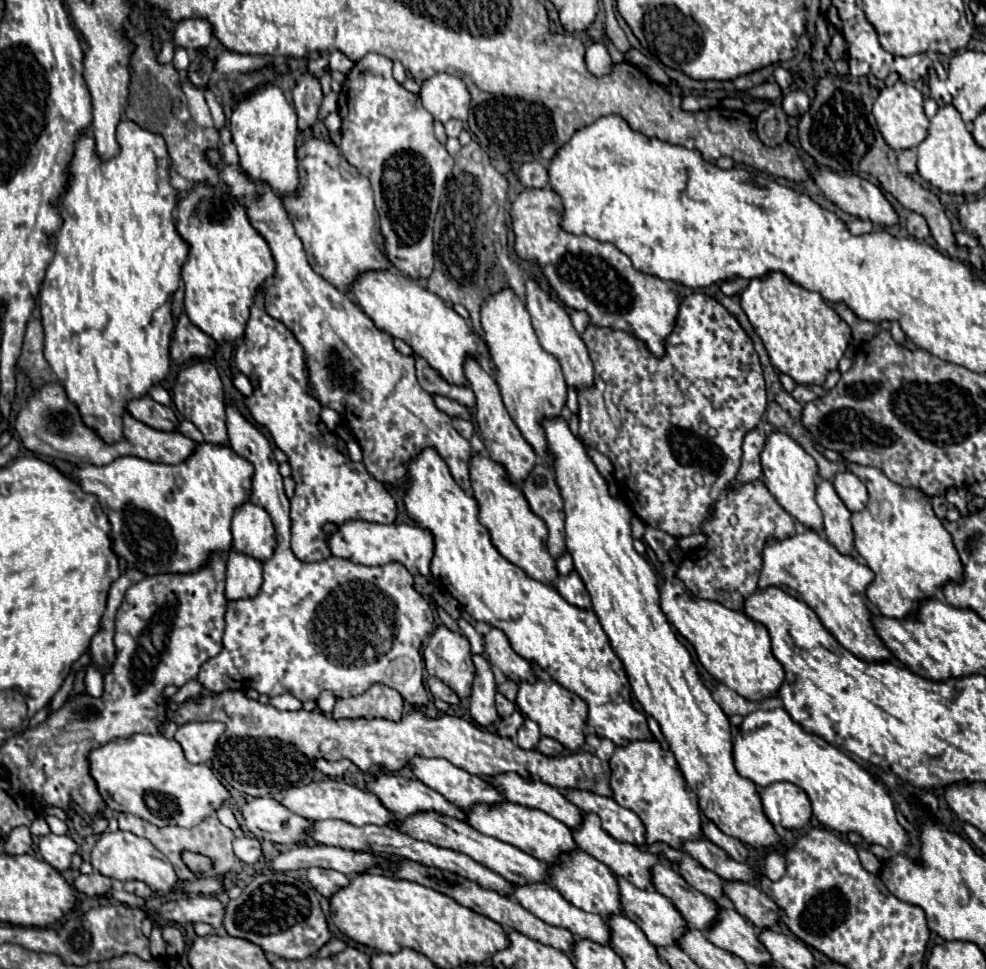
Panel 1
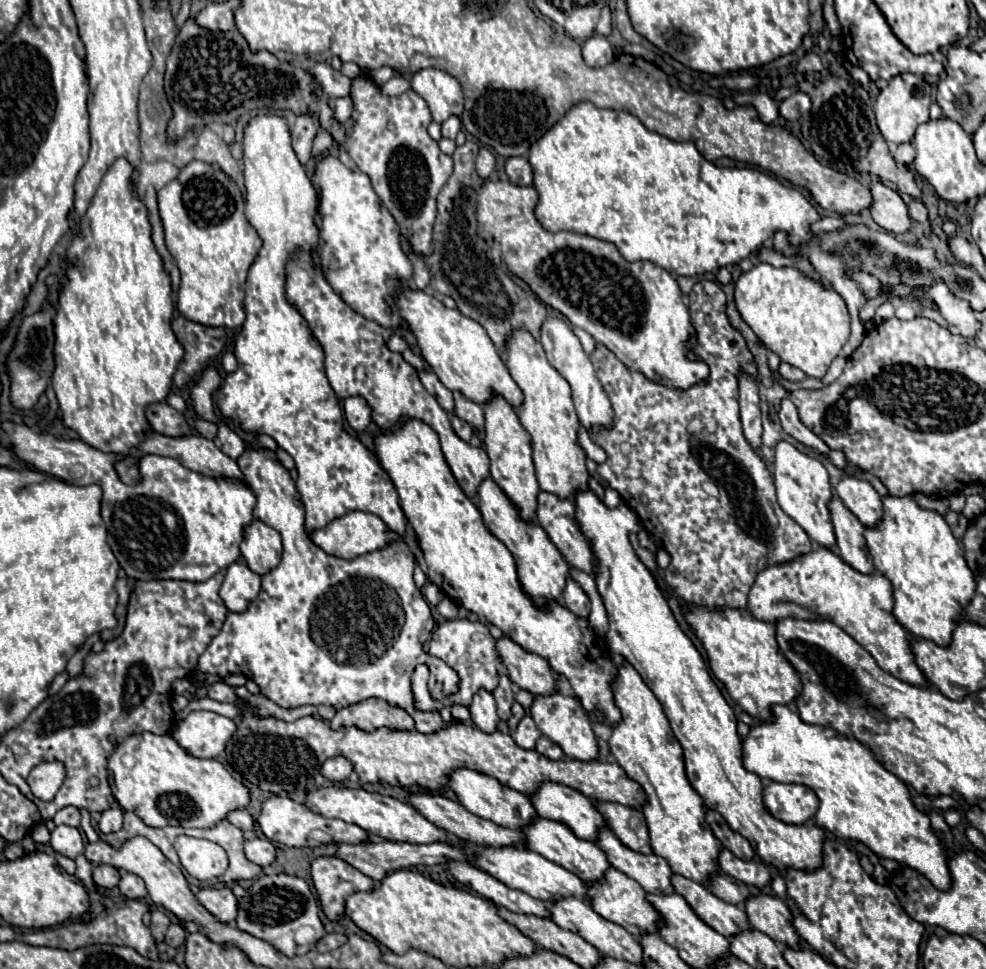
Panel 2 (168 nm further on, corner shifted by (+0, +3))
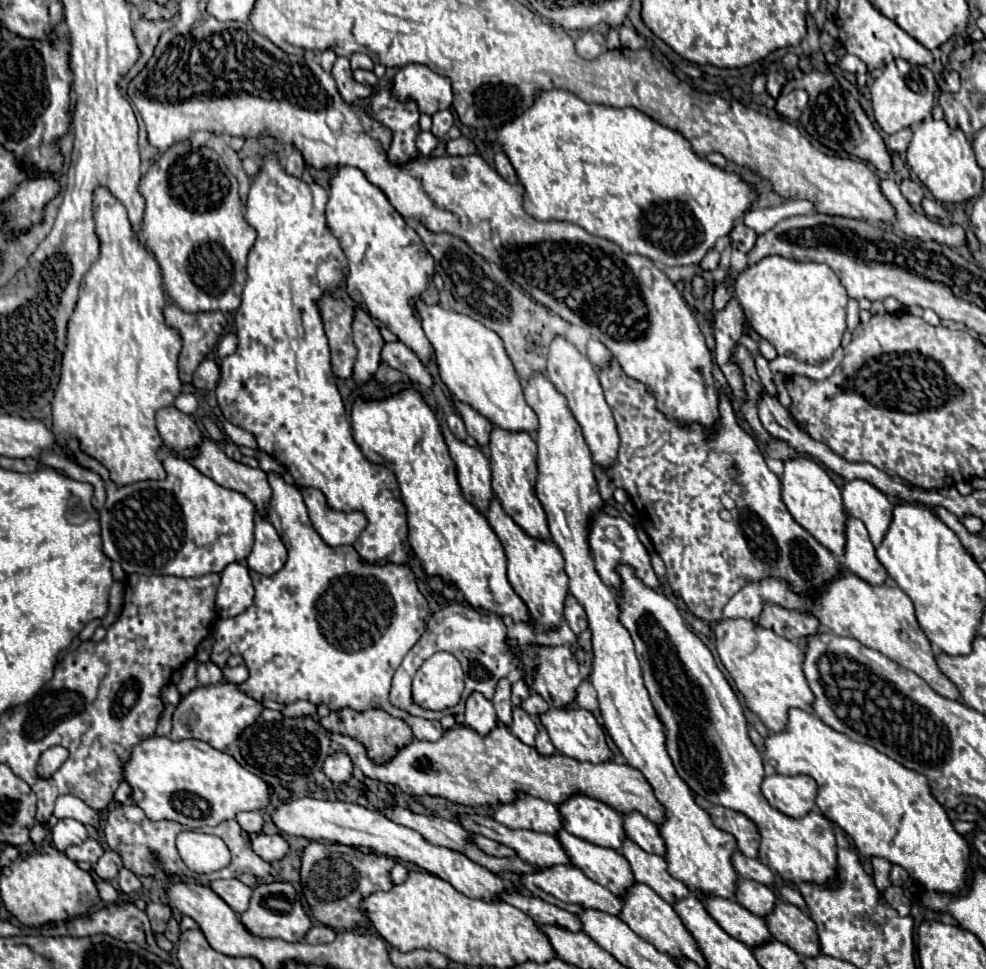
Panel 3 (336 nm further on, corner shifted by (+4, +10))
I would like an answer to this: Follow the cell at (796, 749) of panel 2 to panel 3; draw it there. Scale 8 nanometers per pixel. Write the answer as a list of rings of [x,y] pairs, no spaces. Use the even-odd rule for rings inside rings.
[[[790,709],[786,729],[764,737],[764,757],[766,761],[776,761],[774,767],[780,775],[810,775],[818,783],[816,805],[820,813],[848,833],[864,857],[884,857],[890,863],[904,867],[930,891],[956,893],[964,887],[968,843],[954,831],[944,807],[932,797],[924,775],[904,767],[870,745],[852,741],[848,735],[834,731],[804,709]]]

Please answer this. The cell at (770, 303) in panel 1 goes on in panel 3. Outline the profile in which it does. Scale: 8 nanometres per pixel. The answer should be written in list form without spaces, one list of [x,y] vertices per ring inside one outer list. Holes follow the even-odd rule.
[[[768,255],[736,277],[734,291],[752,329],[762,339],[770,341],[780,355],[820,365],[840,347],[846,331],[848,295],[828,265],[800,263],[780,255]]]

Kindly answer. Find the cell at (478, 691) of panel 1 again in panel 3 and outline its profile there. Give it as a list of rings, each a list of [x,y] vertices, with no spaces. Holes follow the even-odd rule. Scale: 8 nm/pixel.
[[[472,693],[466,699],[466,725],[480,735],[490,733],[496,727],[496,713],[492,703],[482,693]]]

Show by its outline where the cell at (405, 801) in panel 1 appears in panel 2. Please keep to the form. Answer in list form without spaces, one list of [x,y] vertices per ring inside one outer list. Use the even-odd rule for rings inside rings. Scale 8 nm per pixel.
[[[424,792],[424,794],[410,794],[410,804],[430,822],[434,822],[436,826],[444,828],[448,834],[464,840],[464,842],[472,842],[472,844],[488,844],[488,846],[496,846],[496,848],[504,848],[504,844],[520,844],[520,848],[524,848],[524,836],[520,836],[520,830],[510,830],[510,828],[502,828],[490,820],[484,820],[476,814],[472,814],[470,810],[466,810],[462,804],[442,796],[442,794],[434,794],[434,792]]]

